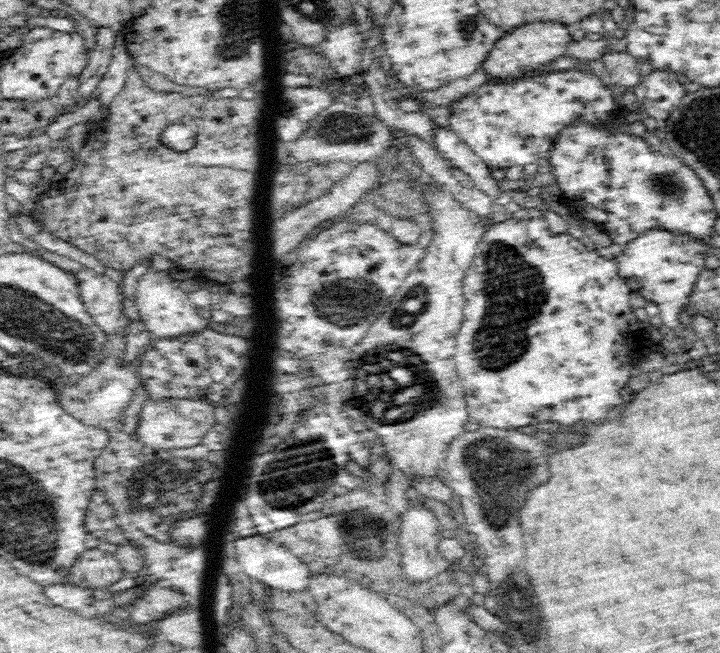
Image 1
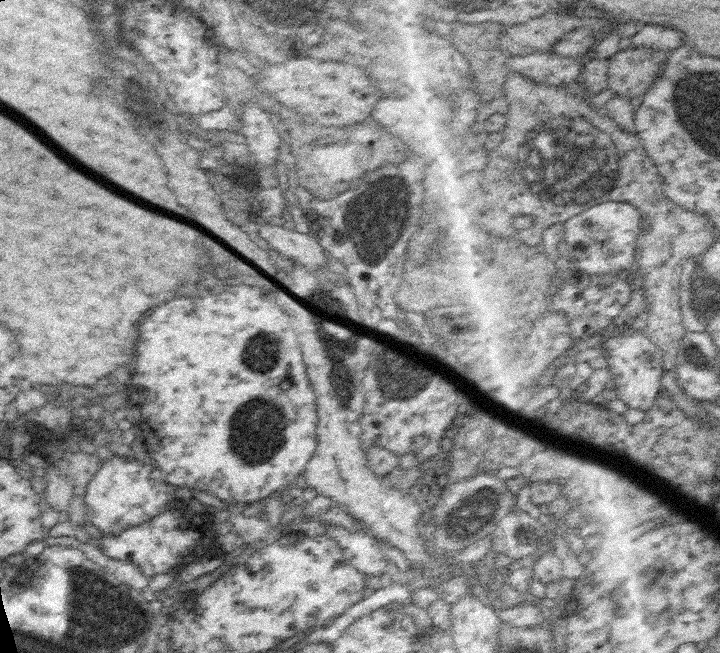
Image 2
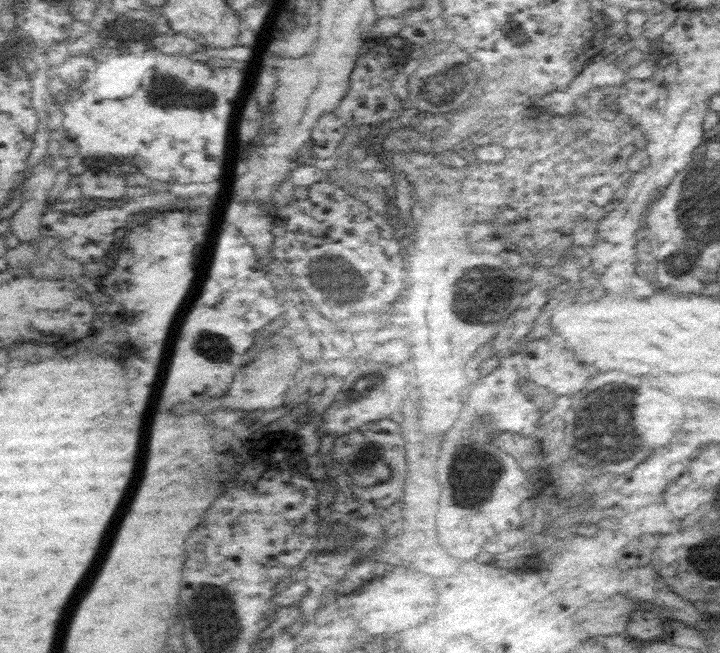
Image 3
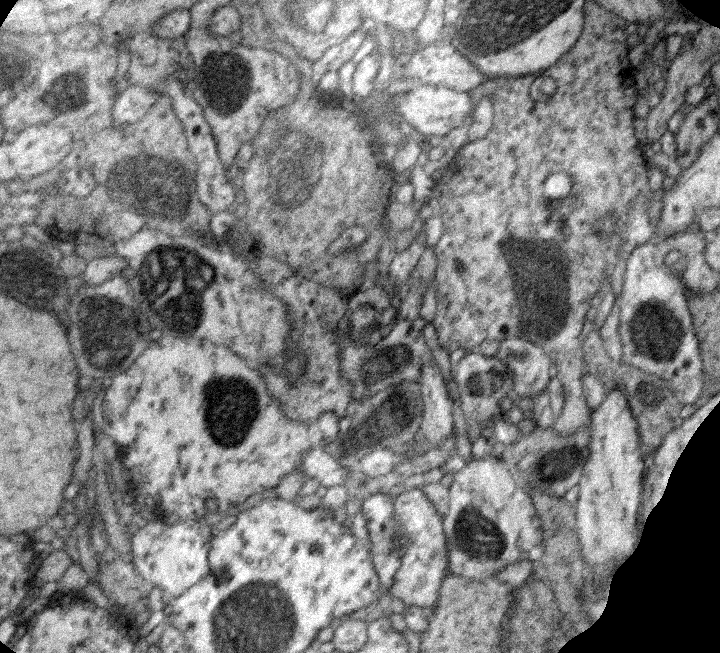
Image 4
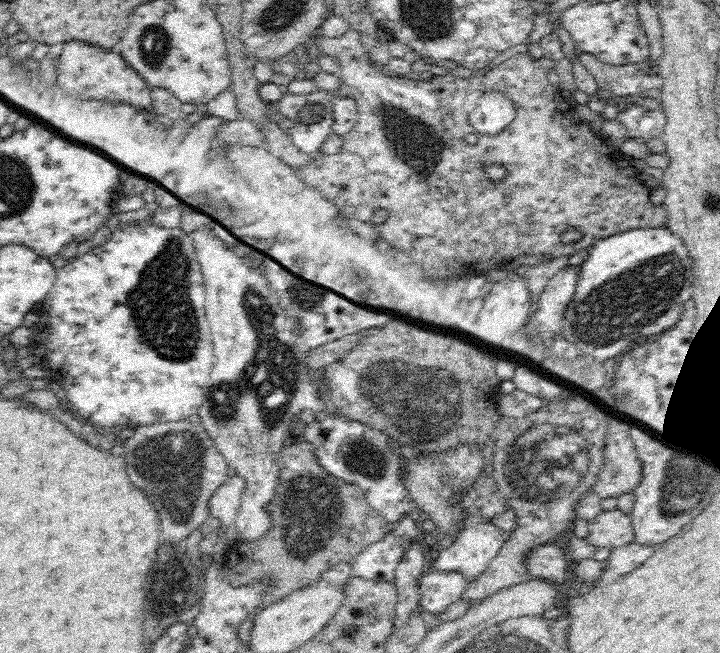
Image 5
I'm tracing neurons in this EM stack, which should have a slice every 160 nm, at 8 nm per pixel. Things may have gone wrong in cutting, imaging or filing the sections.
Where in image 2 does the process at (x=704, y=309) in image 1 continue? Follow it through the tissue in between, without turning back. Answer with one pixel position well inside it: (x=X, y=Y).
(x=81, y=467)

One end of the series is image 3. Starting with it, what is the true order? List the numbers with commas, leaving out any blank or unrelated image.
3, 2, 1, 5, 4

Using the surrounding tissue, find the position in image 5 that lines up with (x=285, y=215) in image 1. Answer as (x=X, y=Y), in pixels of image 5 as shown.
(x=339, y=206)

